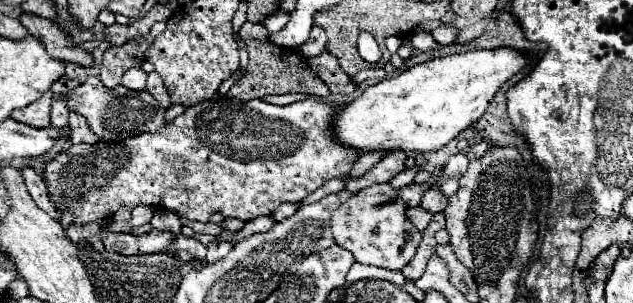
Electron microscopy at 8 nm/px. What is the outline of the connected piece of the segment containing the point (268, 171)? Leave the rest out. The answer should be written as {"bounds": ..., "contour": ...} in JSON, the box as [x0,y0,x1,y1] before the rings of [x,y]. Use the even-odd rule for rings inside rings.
{"bounds":[44,98,360,224],"contour":[[[212,98],[212,100],[206,100],[206,104],[196,104],[194,108],[188,108],[186,114],[178,116],[170,124],[164,124],[156,132],[128,138],[128,148],[124,144],[106,144],[106,142],[98,142],[94,146],[92,144],[72,146],[70,152],[66,152],[66,154],[54,158],[50,164],[46,164],[46,168],[44,168],[44,182],[48,186],[48,196],[54,202],[56,210],[60,214],[72,214],[74,222],[78,222],[78,224],[98,222],[102,218],[112,216],[120,206],[134,208],[134,206],[140,206],[140,204],[154,206],[154,208],[160,208],[160,210],[180,212],[182,216],[186,216],[190,220],[200,220],[200,222],[210,222],[210,216],[214,212],[222,212],[222,216],[226,216],[226,218],[240,218],[242,222],[250,222],[250,220],[254,220],[258,216],[270,216],[274,212],[274,208],[278,208],[278,204],[304,200],[310,192],[320,188],[326,180],[338,178],[338,176],[346,176],[352,170],[352,164],[360,156],[360,152],[356,152],[354,148],[344,146],[338,140],[334,140],[334,132],[332,132],[332,122],[330,120],[334,120],[334,112],[336,110],[338,110],[336,106],[326,104],[326,102],[318,102],[314,98],[306,98],[302,102],[294,102],[294,104],[288,104],[288,106],[274,106],[274,104],[268,104],[264,100],[242,102],[238,98]]]}

